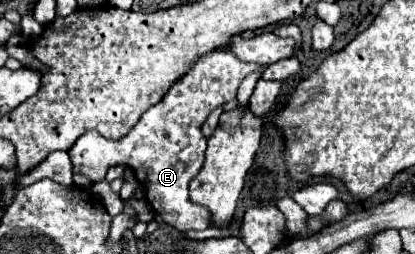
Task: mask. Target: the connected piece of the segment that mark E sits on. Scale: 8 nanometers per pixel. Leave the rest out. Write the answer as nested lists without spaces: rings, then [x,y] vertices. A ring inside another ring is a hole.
[[[218,49],[218,51],[212,51],[208,53],[206,57],[202,57],[194,69],[190,73],[186,73],[186,77],[182,77],[168,93],[166,97],[156,103],[154,107],[150,107],[142,117],[140,121],[134,125],[134,129],[118,139],[118,141],[112,141],[112,139],[106,139],[102,137],[100,133],[96,131],[88,131],[84,133],[74,145],[72,149],[68,151],[70,155],[70,161],[74,165],[74,173],[82,173],[86,175],[88,179],[92,179],[92,183],[104,179],[108,167],[112,165],[128,165],[132,171],[134,171],[134,177],[138,179],[138,183],[146,189],[146,201],[150,203],[150,207],[168,223],[172,225],[174,229],[178,231],[202,231],[202,229],[208,229],[210,227],[210,209],[206,209],[204,205],[198,205],[198,203],[192,203],[190,197],[188,197],[188,183],[192,181],[192,177],[200,171],[202,163],[204,163],[204,151],[206,151],[206,137],[202,135],[202,123],[206,121],[206,117],[220,105],[224,105],[226,101],[234,99],[236,97],[236,89],[238,85],[242,83],[242,79],[256,71],[258,67],[254,67],[254,63],[240,63],[238,57],[234,57],[234,53],[230,53],[230,49]]]

